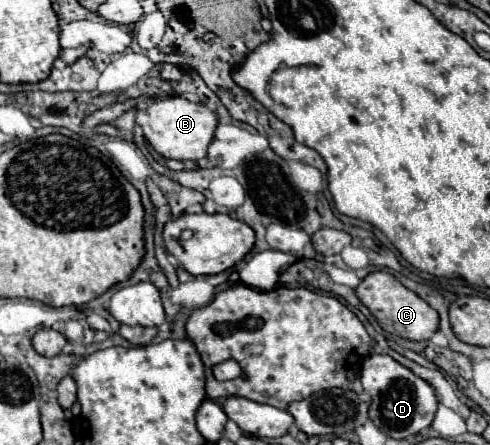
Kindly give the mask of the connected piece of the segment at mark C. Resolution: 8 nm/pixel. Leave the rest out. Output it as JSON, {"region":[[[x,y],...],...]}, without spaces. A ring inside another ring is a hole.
{"region":[[[371,272],[363,278],[363,282],[355,288],[359,300],[371,310],[371,314],[379,320],[381,328],[393,336],[401,336],[407,340],[429,340],[439,326],[439,314],[425,300],[421,300],[415,292],[405,288],[393,274],[389,272]]]}

